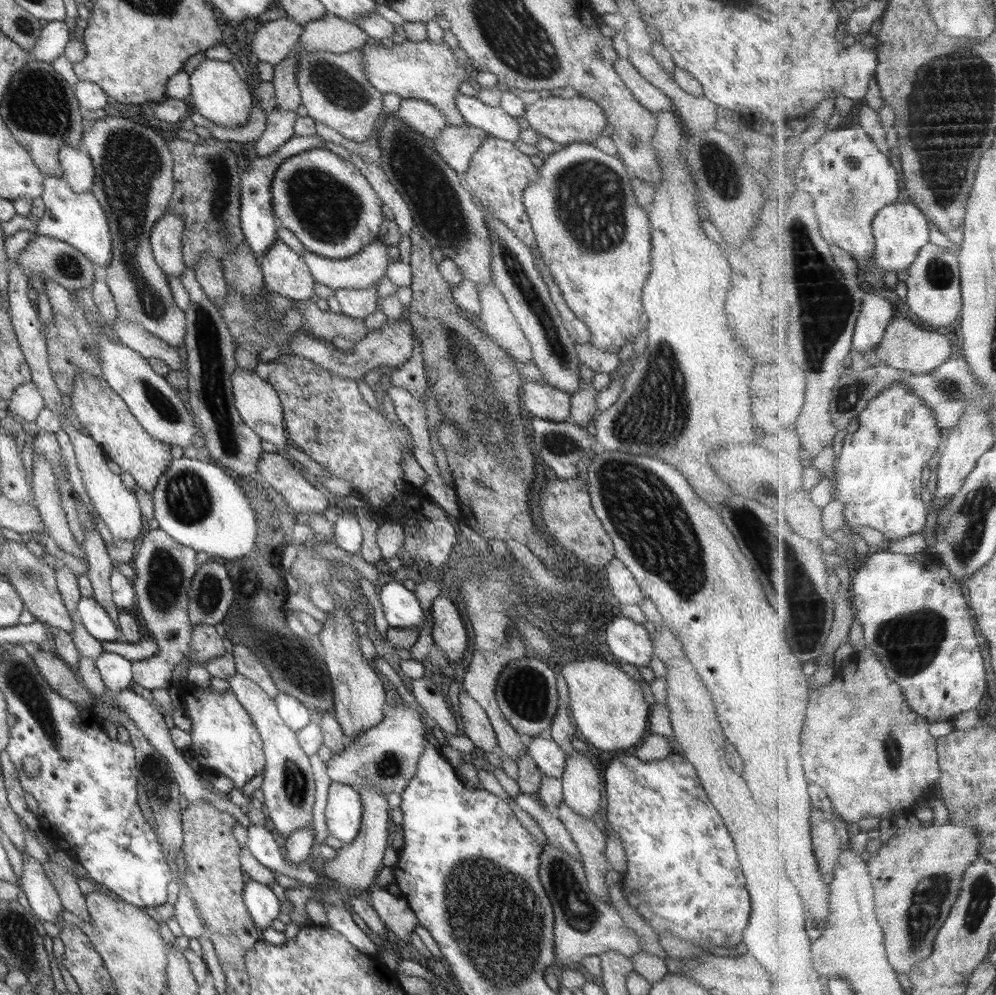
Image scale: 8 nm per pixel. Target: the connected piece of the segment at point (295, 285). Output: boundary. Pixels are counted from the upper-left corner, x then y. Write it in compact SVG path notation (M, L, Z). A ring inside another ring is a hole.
M279 237L256 261L262 272L262 282L269 292L296 301L307 300L313 295L315 283L307 265Z

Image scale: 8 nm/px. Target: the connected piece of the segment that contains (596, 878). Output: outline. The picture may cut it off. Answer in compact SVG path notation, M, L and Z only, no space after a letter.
M563 801L555 808L557 818L563 823L569 833L577 852L580 854L584 875L589 890L601 902L609 898L605 897L607 886L604 884L605 874L612 870L603 857L605 848L605 836L603 832L589 819L573 812Z

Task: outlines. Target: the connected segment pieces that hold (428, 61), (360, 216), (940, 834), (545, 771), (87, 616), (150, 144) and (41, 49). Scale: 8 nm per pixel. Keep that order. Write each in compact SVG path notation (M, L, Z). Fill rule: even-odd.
M404 40L401 44L394 44L391 48L366 44L361 48L361 55L363 55L363 71L367 77L367 83L377 92L382 95L395 93L402 99L414 98L428 102L444 114L447 125L465 125L453 104L453 96L458 93L459 82L467 84L470 81L469 75L465 73L465 66L456 62L447 44Z
M324 147L285 159L272 177L270 197L272 214L277 218L277 223L293 232L304 251L323 258L343 259L357 254L366 244L378 240L379 226L384 220L381 214L381 199L366 178L351 161L344 161Z
M956 823L929 824L923 830L896 833L881 847L880 854L867 861L876 890L876 911L885 933L889 963L897 973L909 976L917 963L929 958L937 935L945 924L952 906L960 897L964 874L980 856L980 830L976 826L957 826Z
M547 734L535 736L526 740L526 750L535 762L536 768L544 777L561 779L565 768L564 752Z
M81 597L77 603L77 610L83 629L93 639L99 642L115 642L119 639L115 625L108 619L104 610L93 600L93 597Z
M104 115L103 118L92 120L88 122L88 127L81 133L82 142L81 147L91 159L93 168L94 168L94 177L93 182L90 188L90 192L95 197L95 200L99 203L101 210L103 211L105 220L107 221L107 226L109 229L109 236L111 241L111 258L105 266L103 266L99 271L103 276L103 283L107 285L109 293L113 297L118 318L121 320L132 320L137 322L139 326L142 326L147 332L150 332L154 337L157 337L159 340L166 342L169 346L173 348L179 348L182 346L183 342L183 333L185 332L185 319L182 310L177 308L177 305L173 302L171 291L169 291L169 285L167 285L166 274L157 266L157 263L154 261L154 256L152 255L152 250L150 249L150 232L153 228L153 223L165 212L167 212L167 204L169 202L174 188L174 180L172 175L173 168L173 159L171 159L171 154L167 150L167 143L161 138L161 136L149 127L145 127L142 124L131 121L131 119L122 118L119 116L110 116Z
M48 22L39 34L37 43L29 51L29 58L35 61L51 63L61 54L69 41L69 28L65 22Z

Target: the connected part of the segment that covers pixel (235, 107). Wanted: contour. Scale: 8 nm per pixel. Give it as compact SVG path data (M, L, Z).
M203 59L197 69L189 75L191 109L221 128L235 128L247 122L252 104L252 91L236 74L231 63L217 59Z

